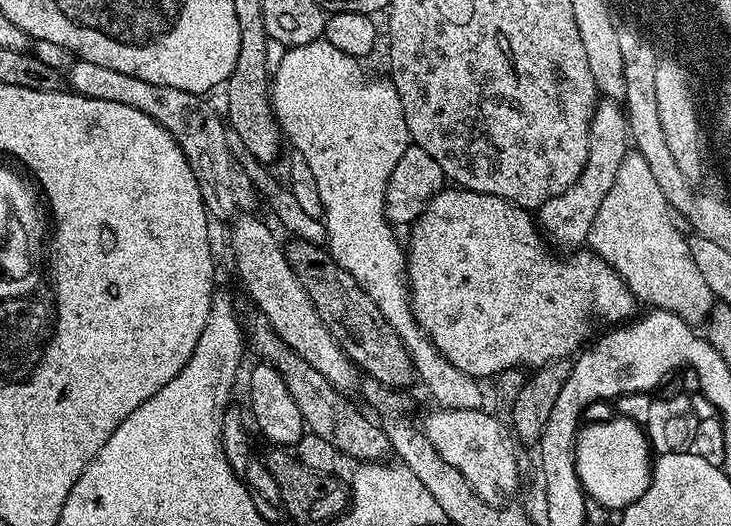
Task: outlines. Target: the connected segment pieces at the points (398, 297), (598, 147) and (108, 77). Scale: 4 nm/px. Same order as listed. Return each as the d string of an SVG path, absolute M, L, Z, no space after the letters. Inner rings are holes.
M323 38L310 42L306 46L294 46L287 49L282 58L282 62L278 62L278 66L270 76L270 91L272 93L272 108L276 112L276 120L280 124L280 131L293 145L291 146L295 152L302 154L306 158L307 165L310 166L311 173L314 174L315 181L318 182L318 191L324 203L324 214L322 217L322 225L328 231L328 241L326 247L328 253L338 262L338 266L342 266L342 270L346 270L350 274L354 274L354 278L362 286L362 290L366 290L366 294L370 294L370 298L374 298L374 302L378 306L378 310L382 310L382 314L386 318L386 322L390 322L390 326L394 326L394 330L400 333L402 342L407 346L408 353L412 356L412 365L416 368L416 374L419 383L424 383L428 387L428 392L437 400L440 408L449 408L450 410L474 410L475 408L483 409L484 392L480 389L481 381L477 377L466 374L462 370L458 370L458 366L454 366L438 349L433 346L426 333L418 327L416 320L412 316L412 302L408 295L408 274L406 271L406 248L396 237L397 229L388 221L388 215L384 209L386 202L386 182L390 182L390 174L394 170L394 166L398 163L398 158L402 158L402 154L408 148L410 137L408 127L406 126L406 118L402 114L402 102L398 98L398 90L392 85L391 79L371 80L364 73L364 68L359 59L350 54L342 54L342 50L338 50L335 46L330 46L330 42Z
M601 99L590 122L588 157L582 174L578 174L570 190L562 190L562 194L550 198L550 202L538 210L538 227L549 241L557 240L564 250L579 249L587 241L590 226L594 226L594 217L598 214L598 206L602 206L602 198L606 198L610 186L614 186L618 166L622 166L622 158L629 150L630 137L625 109L615 100Z
M79 58L66 69L66 84L78 96L98 98L106 102L122 102L122 106L134 106L134 110L142 110L142 114L150 114L154 122L158 122L178 142L182 154L186 154L186 162L190 162L190 170L194 170L194 178L198 178L204 204L209 213L225 222L248 214L258 199L256 187L246 178L246 170L230 154L230 146L226 142L229 129L225 121L207 104L203 95L186 90L174 90L174 86L154 86L154 82L142 82L142 78L134 78L134 74L122 74L119 70L110 70L110 66L98 66L98 62L86 62Z

